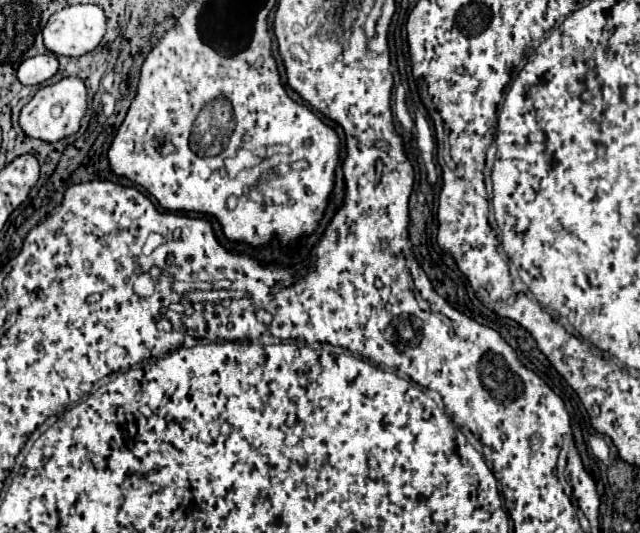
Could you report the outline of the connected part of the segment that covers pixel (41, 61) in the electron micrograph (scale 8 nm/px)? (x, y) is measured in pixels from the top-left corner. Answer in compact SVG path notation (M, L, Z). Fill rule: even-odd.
M45 53L31 57L29 61L23 61L17 69L17 79L23 85L41 85L49 81L57 73L57 69L59 69L57 57L53 53Z

